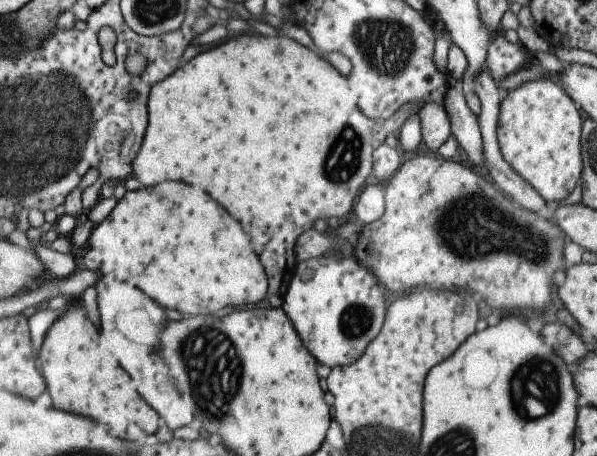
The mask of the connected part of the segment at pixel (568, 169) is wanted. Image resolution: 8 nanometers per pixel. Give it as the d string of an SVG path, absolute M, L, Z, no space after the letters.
M534 79L505 93L499 115L498 137L506 161L547 201L560 201L576 187L580 159L580 111L575 102L550 79Z

